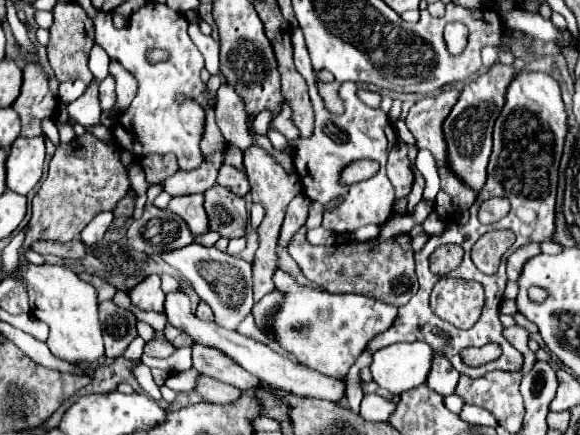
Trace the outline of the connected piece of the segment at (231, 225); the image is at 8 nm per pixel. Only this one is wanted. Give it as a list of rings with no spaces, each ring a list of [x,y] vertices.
[[[213,185],[205,191],[205,211],[209,217],[209,229],[217,231],[225,239],[245,235],[249,221],[245,199],[229,193],[221,185]]]

